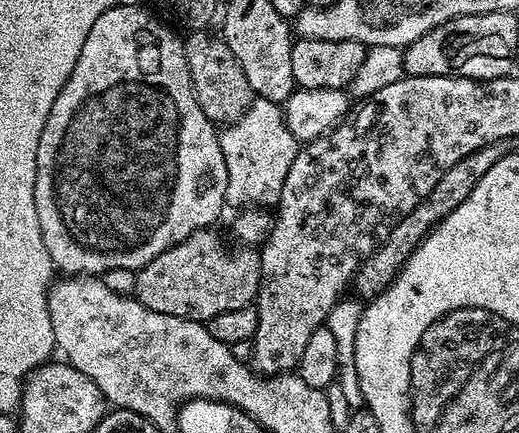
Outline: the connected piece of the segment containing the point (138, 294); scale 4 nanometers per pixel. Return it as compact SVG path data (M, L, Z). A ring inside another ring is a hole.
M210 228L190 234L185 242L170 247L135 272L134 298L157 313L206 323L221 313L250 306L258 298L260 257L247 245L232 253Z

